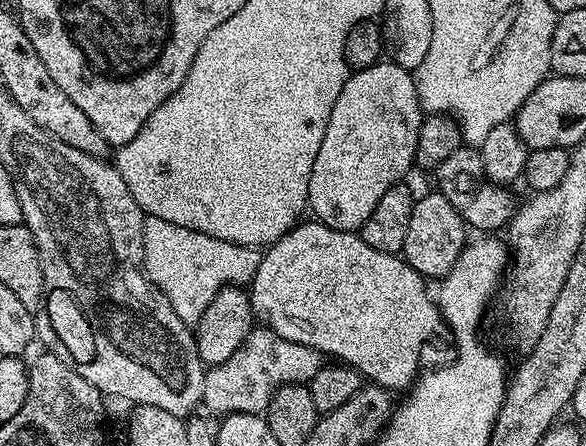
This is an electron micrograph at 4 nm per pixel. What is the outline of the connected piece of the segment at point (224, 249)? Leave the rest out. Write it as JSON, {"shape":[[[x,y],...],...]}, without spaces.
{"shape":[[[154,216],[145,217],[143,246],[145,275],[171,302],[175,314],[190,326],[197,325],[199,318],[203,318],[203,310],[211,306],[211,298],[215,298],[221,288],[248,285],[262,257],[258,249],[211,238],[202,232],[187,230],[187,226],[175,226],[175,222],[163,222],[163,218]]]}

